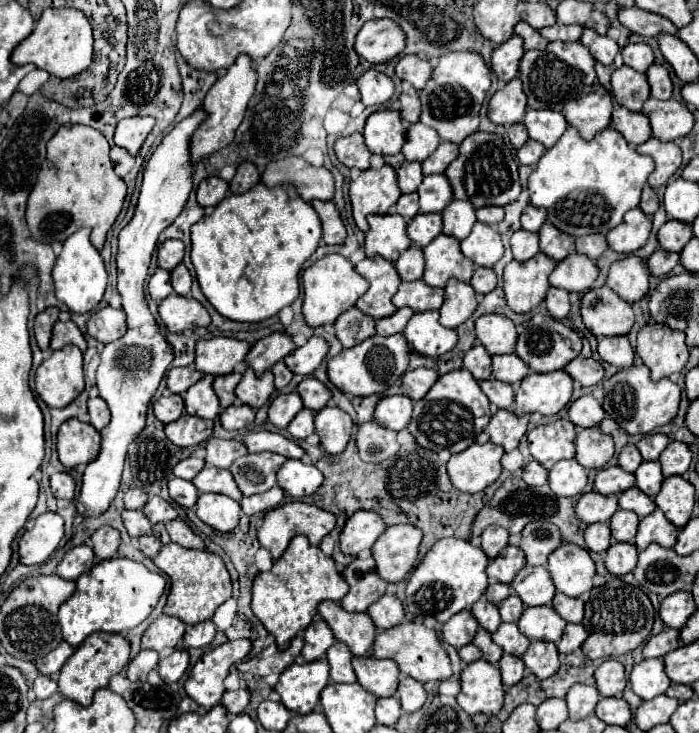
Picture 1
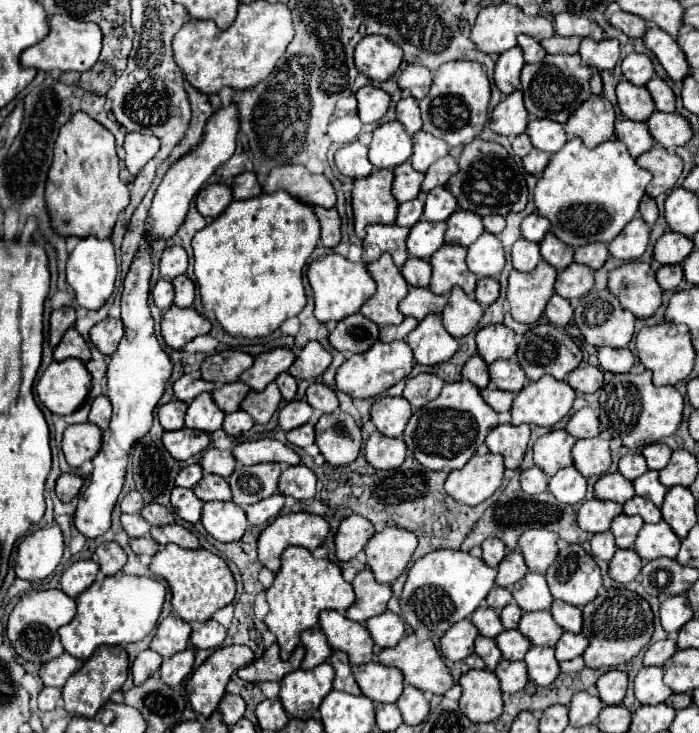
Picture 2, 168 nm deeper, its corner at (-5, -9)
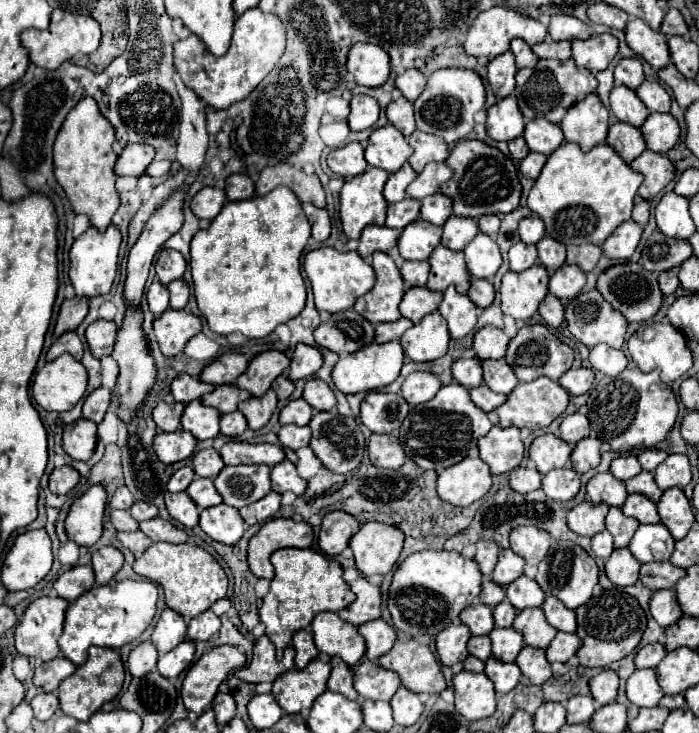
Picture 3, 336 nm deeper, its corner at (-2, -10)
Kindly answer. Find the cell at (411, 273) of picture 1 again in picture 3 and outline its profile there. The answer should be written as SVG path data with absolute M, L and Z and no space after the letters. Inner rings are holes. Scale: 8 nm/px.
M404 261L400 273L408 285L424 287L428 273L430 273L430 263L428 261Z

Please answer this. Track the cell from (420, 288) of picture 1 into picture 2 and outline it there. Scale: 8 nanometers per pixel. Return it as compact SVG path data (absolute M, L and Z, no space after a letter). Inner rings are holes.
M411 288L409 294L399 302L399 310L405 316L423 320L427 314L441 314L447 304L447 296L433 294L429 288Z

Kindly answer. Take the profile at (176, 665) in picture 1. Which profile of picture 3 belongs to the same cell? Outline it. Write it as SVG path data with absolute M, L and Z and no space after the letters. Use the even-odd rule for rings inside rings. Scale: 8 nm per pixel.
M184 641L176 649L168 651L158 659L158 673L164 675L166 679L176 679L184 669L190 667L194 659L194 643Z

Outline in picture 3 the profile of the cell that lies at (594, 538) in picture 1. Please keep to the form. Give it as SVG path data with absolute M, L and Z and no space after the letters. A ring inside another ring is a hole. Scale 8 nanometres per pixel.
M602 531L598 535L592 537L592 551L596 557L602 557L602 559L608 559L610 553L614 551L614 545L612 545L612 535L608 531Z

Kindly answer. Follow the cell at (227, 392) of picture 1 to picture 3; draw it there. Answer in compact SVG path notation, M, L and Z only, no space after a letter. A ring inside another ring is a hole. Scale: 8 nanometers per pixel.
M218 385L212 393L202 397L202 403L218 409L220 413L232 413L232 411L236 411L236 407L244 399L244 395L246 393L236 385Z

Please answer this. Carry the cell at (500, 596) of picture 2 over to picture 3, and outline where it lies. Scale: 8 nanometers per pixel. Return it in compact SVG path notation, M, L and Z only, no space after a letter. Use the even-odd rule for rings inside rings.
M484 579L484 583L482 583L482 593L480 593L480 601L482 601L484 605L488 605L488 607L496 607L496 605L502 603L504 599L506 599L504 587L496 585L496 583L490 581L490 579Z

